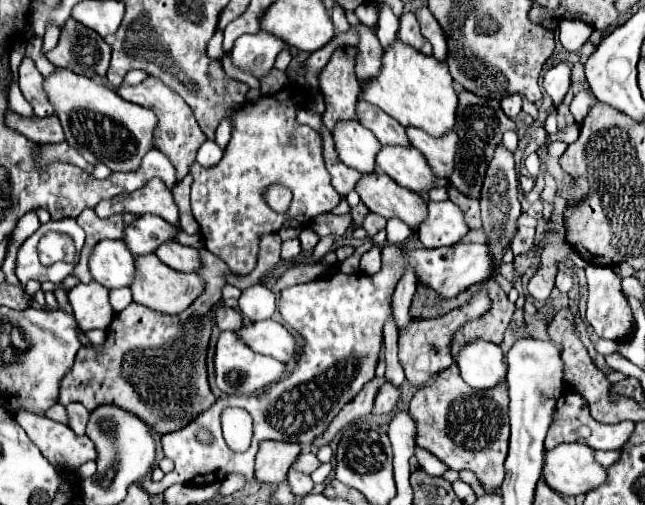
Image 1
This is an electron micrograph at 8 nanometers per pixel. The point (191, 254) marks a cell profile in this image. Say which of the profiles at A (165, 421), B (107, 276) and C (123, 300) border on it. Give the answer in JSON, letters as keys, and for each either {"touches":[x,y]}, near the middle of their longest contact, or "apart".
{"A":{"touches":[199,260]},"B":"apart","C":"apart"}

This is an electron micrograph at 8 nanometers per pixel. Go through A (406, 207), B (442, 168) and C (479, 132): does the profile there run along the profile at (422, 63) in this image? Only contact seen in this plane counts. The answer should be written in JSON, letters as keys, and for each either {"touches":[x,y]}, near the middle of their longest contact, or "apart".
{"A":"apart","B":{"touches":[427,131]},"C":{"touches":[455,109]}}

